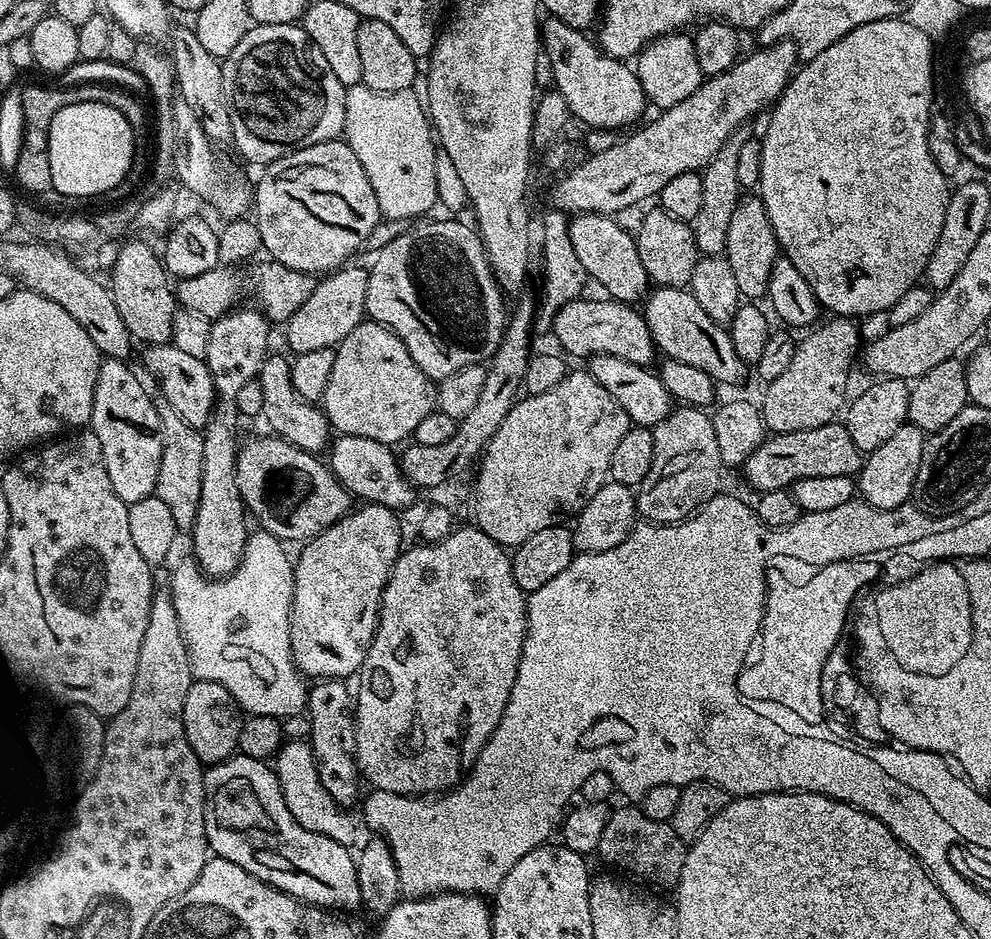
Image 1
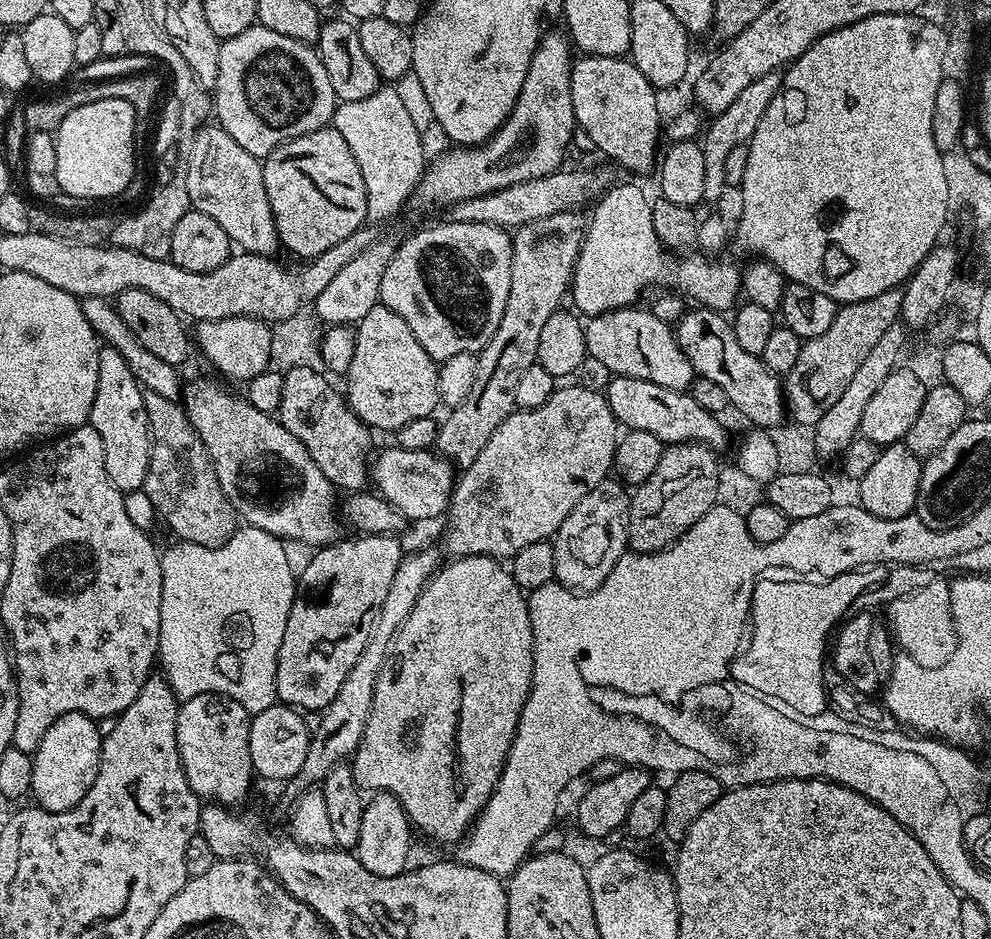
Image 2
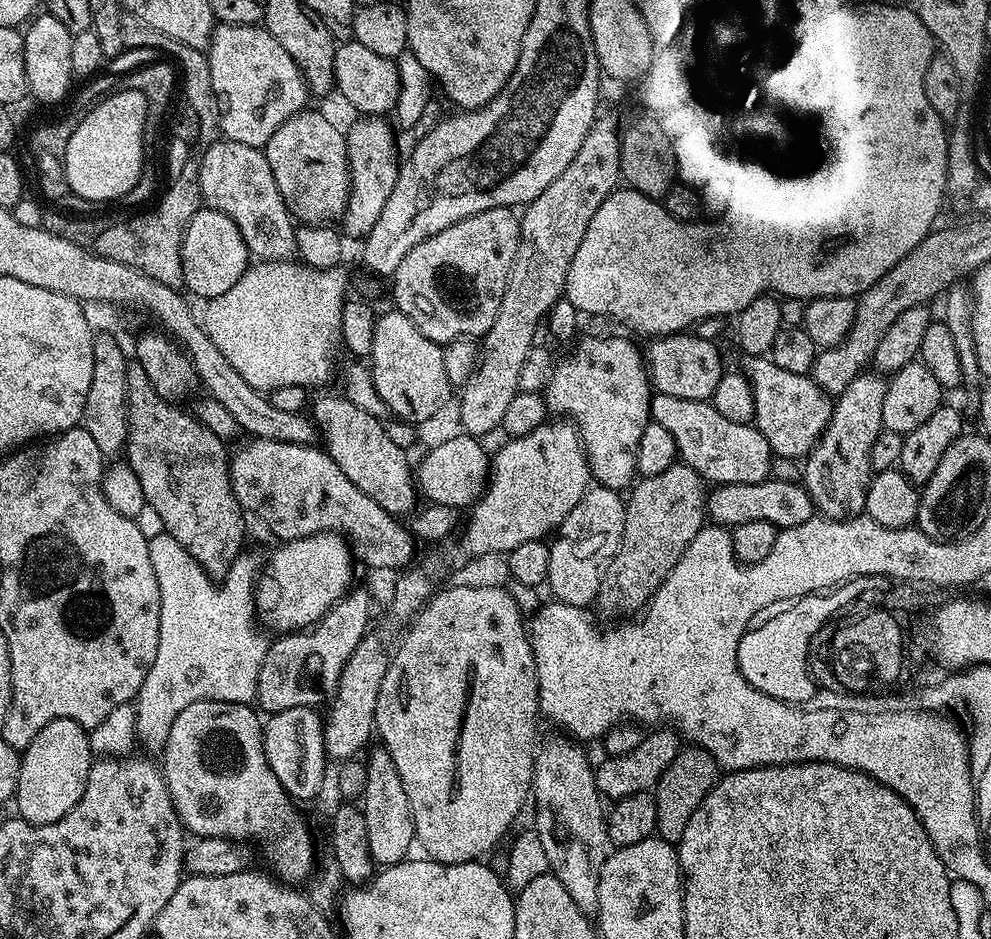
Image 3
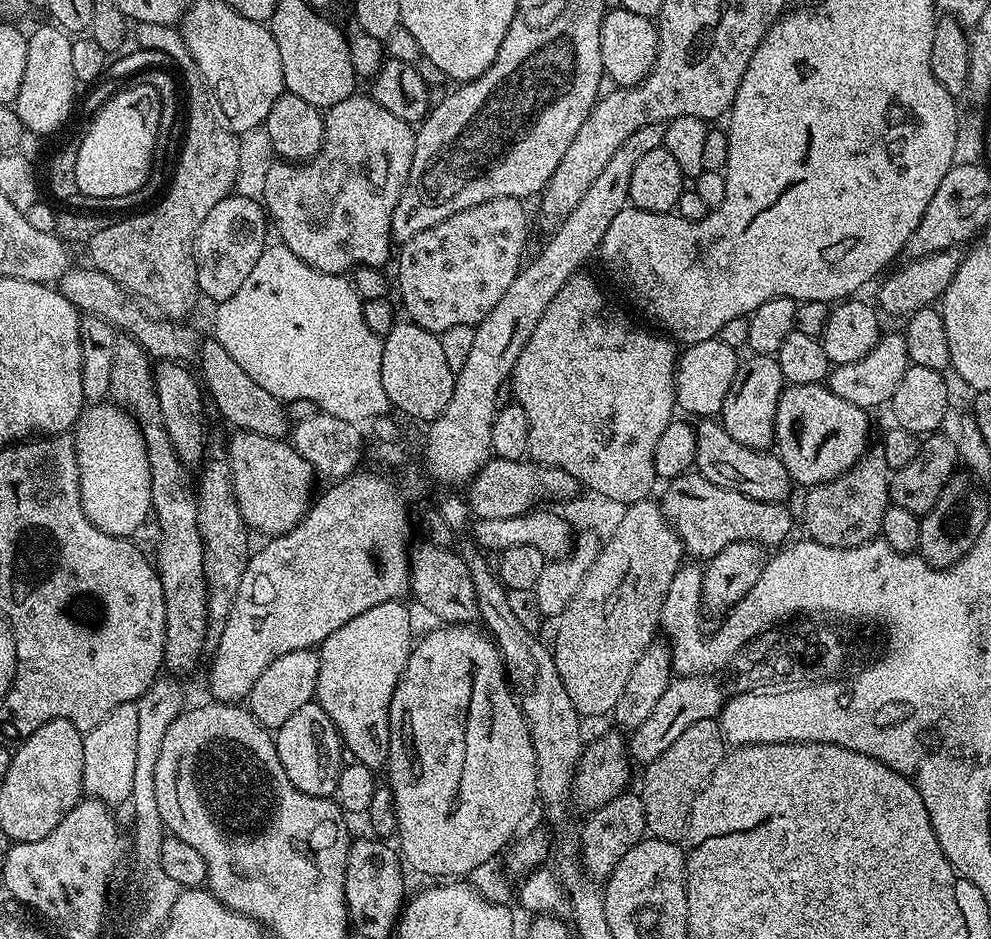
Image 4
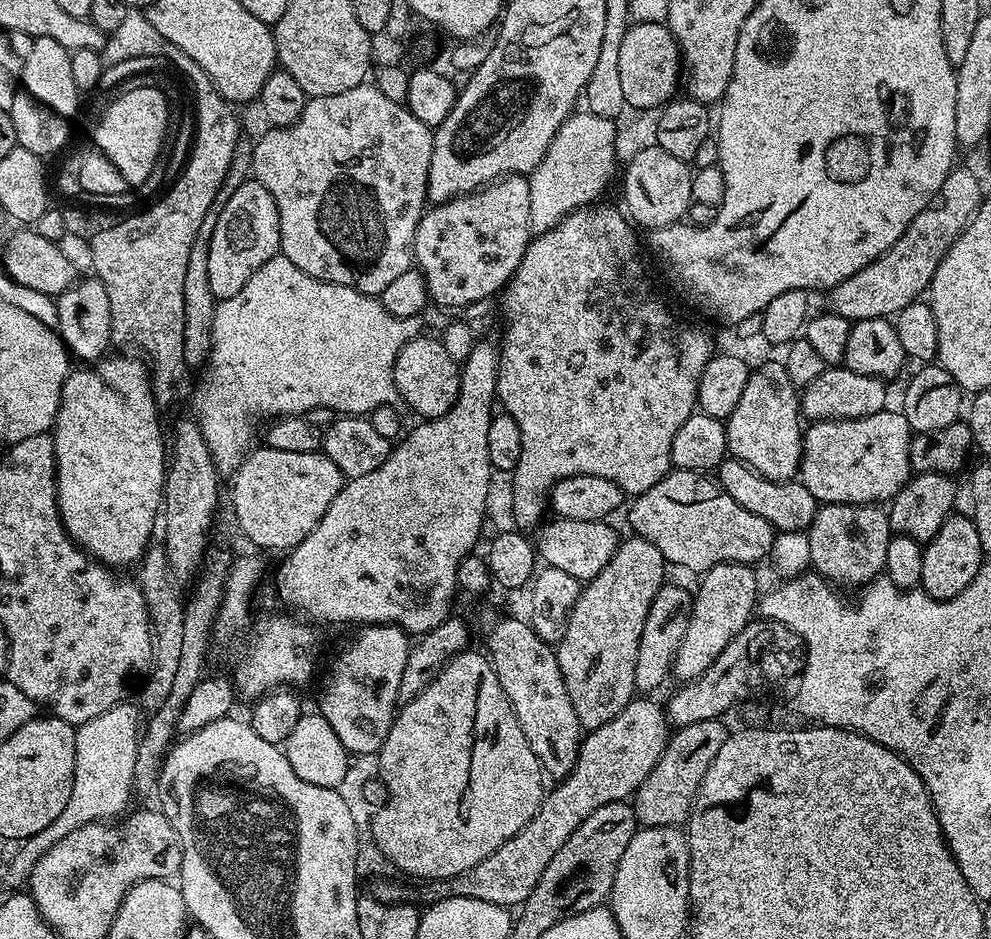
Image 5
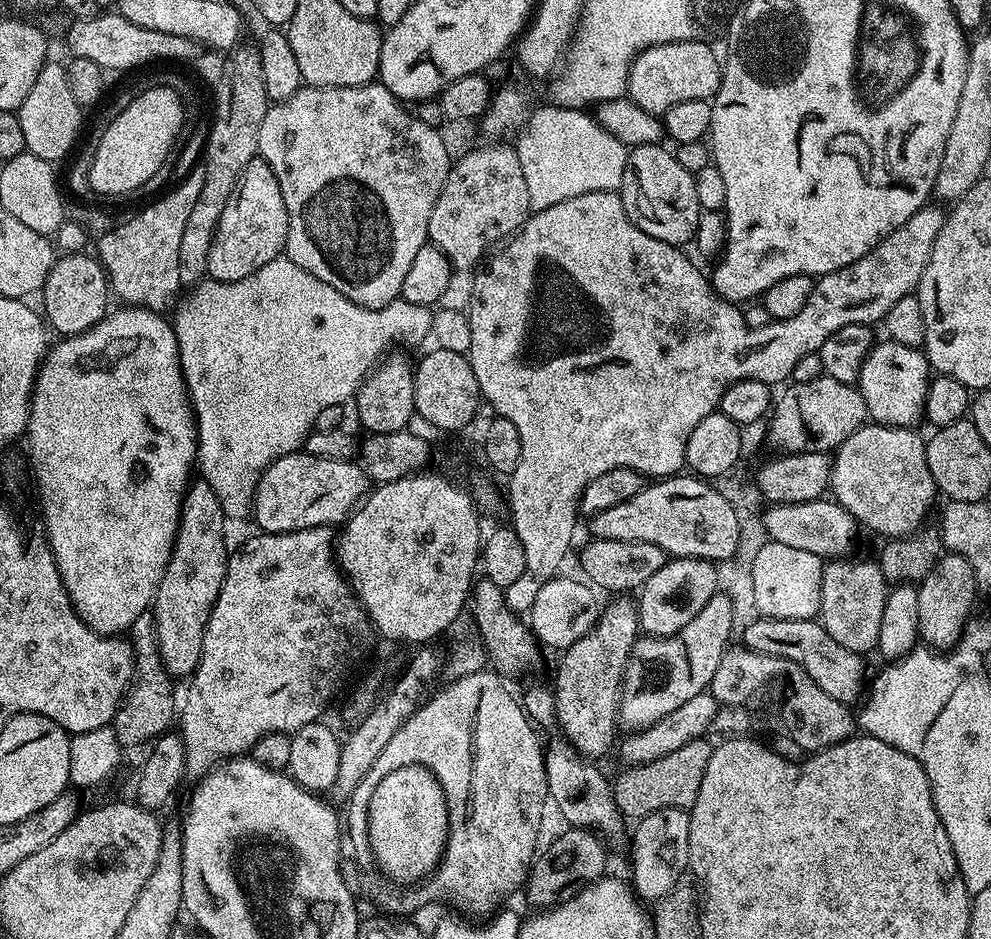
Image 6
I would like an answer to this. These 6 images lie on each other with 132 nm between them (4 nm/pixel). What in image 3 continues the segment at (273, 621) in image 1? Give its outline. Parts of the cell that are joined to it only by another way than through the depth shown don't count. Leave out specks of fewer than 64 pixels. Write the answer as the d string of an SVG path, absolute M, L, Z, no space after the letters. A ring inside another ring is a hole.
M157 530L148 536L150 563L154 565L154 578L158 578L160 591L160 625L158 626L158 654L154 654L154 666L142 682L142 690L136 695L136 738L139 747L148 754L163 753L170 726L174 718L194 702L221 700L231 704L251 705L256 699L258 674L262 662L268 657L269 637L256 614L256 590L258 573L262 568L251 550L240 553L230 570L217 582L204 571L204 567L191 556L169 532Z

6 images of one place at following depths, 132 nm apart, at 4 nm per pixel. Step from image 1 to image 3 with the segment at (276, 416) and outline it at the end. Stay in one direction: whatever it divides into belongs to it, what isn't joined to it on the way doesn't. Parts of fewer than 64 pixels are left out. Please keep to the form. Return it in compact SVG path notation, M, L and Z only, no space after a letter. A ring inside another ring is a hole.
M343 394L320 396L317 400L315 397L310 404L310 416L318 429L324 451L338 462L342 474L346 474L362 494L370 494L382 510L397 518L411 517L417 511L418 489L413 465L408 465L409 453L390 438L383 419L358 409Z

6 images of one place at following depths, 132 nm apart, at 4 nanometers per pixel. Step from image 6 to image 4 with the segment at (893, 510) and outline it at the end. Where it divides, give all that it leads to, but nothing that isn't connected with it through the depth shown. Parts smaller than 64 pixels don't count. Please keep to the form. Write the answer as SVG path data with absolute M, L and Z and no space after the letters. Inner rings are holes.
M788 384L778 398L775 455L797 485L824 484L850 471L865 455L869 447L868 416L865 409L838 398L824 384Z

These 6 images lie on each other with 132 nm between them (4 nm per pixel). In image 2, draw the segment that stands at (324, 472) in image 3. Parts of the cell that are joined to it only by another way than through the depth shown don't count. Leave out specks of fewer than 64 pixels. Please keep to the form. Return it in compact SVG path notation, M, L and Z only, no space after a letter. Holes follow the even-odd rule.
M192 380L189 384L187 381L182 388L182 407L198 438L202 438L206 454L210 454L210 462L214 462L214 474L218 474L222 494L226 494L237 517L245 525L266 530L285 542L301 540L311 546L334 544L341 539L342 520L338 515L337 489L333 488L326 474L314 466L314 458L310 458L306 446L302 446L290 430L280 425L275 415L254 410L247 399L231 396L212 380Z

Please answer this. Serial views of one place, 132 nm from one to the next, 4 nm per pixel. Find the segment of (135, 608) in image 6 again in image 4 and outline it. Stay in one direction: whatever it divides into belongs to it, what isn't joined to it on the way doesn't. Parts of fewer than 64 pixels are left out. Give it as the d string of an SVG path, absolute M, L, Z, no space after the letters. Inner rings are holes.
M92 402L81 412L79 420L76 422L74 429L74 439L76 441L76 457L78 458L78 474L80 475L80 501L82 502L82 510L86 510L86 518L90 518L90 522L94 522L94 526L98 526L98 530L102 530L111 536L131 537L131 532L136 532L144 524L144 519L149 519L152 510L152 499L150 498L150 462L146 458L146 442L144 436L140 432L140 425L136 419L132 417L131 412L126 408L120 407L115 402Z

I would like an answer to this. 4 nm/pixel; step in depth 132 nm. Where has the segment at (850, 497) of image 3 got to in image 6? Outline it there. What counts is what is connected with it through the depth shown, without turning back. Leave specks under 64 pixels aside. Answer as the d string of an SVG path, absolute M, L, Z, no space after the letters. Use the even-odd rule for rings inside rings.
M832 558L825 563L818 619L826 634L830 634L830 638L834 638L838 646L868 654L868 651L871 653L875 649L878 642L878 630L882 627L882 606L886 606L890 584L884 579L875 559L852 559Z

